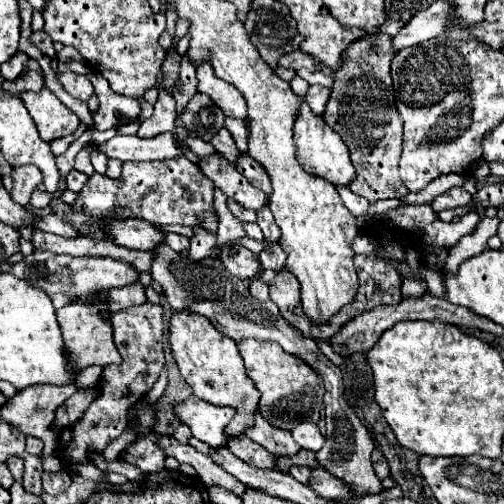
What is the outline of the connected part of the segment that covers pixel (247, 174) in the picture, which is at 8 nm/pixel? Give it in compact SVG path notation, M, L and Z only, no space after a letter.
M242 154L242 160L240 160L240 164L236 164L236 168L238 168L238 172L254 186L254 188L258 188L258 190L262 190L262 192L272 192L272 184L270 184L270 180L268 180L268 174L264 172L264 168L260 168L260 164L256 164L248 154Z

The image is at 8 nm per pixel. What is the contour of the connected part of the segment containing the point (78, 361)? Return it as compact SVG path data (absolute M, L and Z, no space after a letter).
M68 304L60 310L56 310L56 318L62 330L64 338L64 356L68 356L68 372L80 372L88 366L106 366L106 364L120 364L120 354L116 352L114 340L112 340L112 326L100 318L96 312L96 306L90 304Z

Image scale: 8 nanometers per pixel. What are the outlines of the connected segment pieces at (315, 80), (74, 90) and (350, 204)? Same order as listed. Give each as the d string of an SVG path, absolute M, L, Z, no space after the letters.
M300 68L300 70L296 70L296 74L300 76L300 78L304 78L310 86L312 84L322 84L322 86L332 86L332 76L330 74L326 74L326 72L312 72L312 70L306 70L306 68Z
M62 72L58 74L58 80L62 84L62 88L72 94L74 98L80 98L80 100L88 100L92 94L94 94L94 88L90 84L90 80L82 74L74 74L74 72Z
M338 186L336 190L340 192L340 198L342 198L344 206L346 206L354 216L362 216L362 214L366 214L366 210L368 210L368 206L370 206L368 200L364 200L362 196L352 194L346 186Z

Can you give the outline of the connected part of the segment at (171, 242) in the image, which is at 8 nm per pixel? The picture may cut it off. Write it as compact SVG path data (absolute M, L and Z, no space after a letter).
M168 232L168 246L176 252L182 252L182 250L188 250L190 246L190 240L186 236L180 236L180 234L174 234L174 232Z

